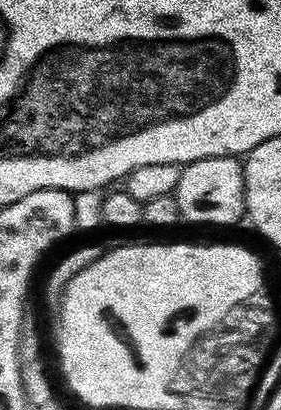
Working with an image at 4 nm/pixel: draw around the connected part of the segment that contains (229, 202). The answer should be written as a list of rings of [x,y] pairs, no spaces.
[[[209,156],[185,165],[173,195],[178,199],[182,220],[190,224],[234,224],[238,219],[241,221],[246,211],[242,166],[243,161],[233,156]]]

